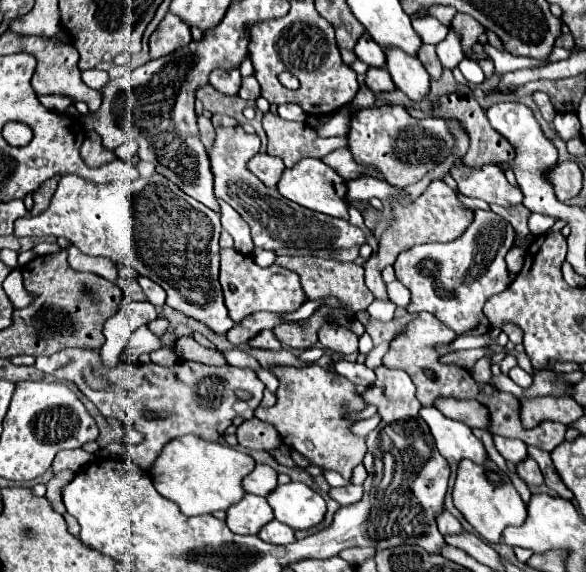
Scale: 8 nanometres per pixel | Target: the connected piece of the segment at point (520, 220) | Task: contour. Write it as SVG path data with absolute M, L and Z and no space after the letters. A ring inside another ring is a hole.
M522 203L516 205L516 207L498 207L498 205L494 205L494 209L496 209L498 215L502 215L506 221L510 221L510 225L514 227L514 231L518 235L528 235L530 233L530 229L528 229L528 217L532 213L526 211L526 207Z

